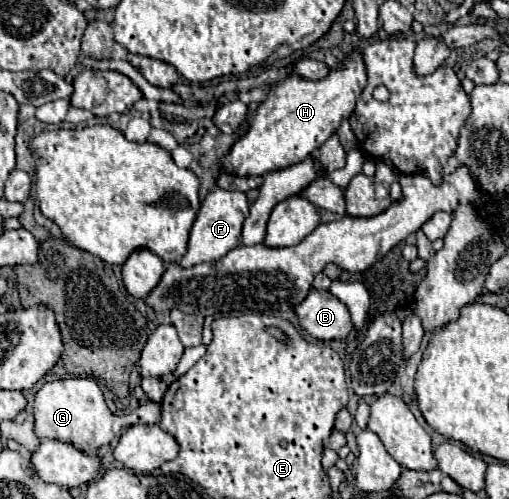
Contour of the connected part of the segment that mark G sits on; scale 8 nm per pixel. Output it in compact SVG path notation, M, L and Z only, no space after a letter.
M73 377L45 383L35 395L33 415L37 437L67 441L87 453L95 453L99 447L109 445L125 425L123 417L113 415L107 409L103 391L93 377Z

